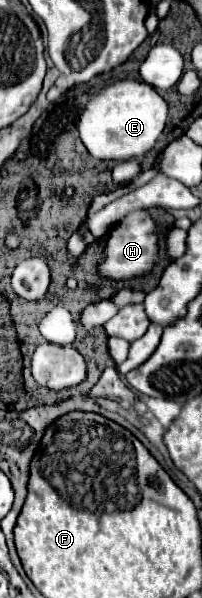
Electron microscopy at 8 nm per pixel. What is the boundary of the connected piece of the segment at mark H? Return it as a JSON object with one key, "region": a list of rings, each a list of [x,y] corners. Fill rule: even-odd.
{"region":[[[139,209],[121,219],[111,231],[105,245],[105,257],[99,265],[99,275],[103,279],[131,279],[135,275],[145,275],[157,259],[157,229],[149,211]]]}

